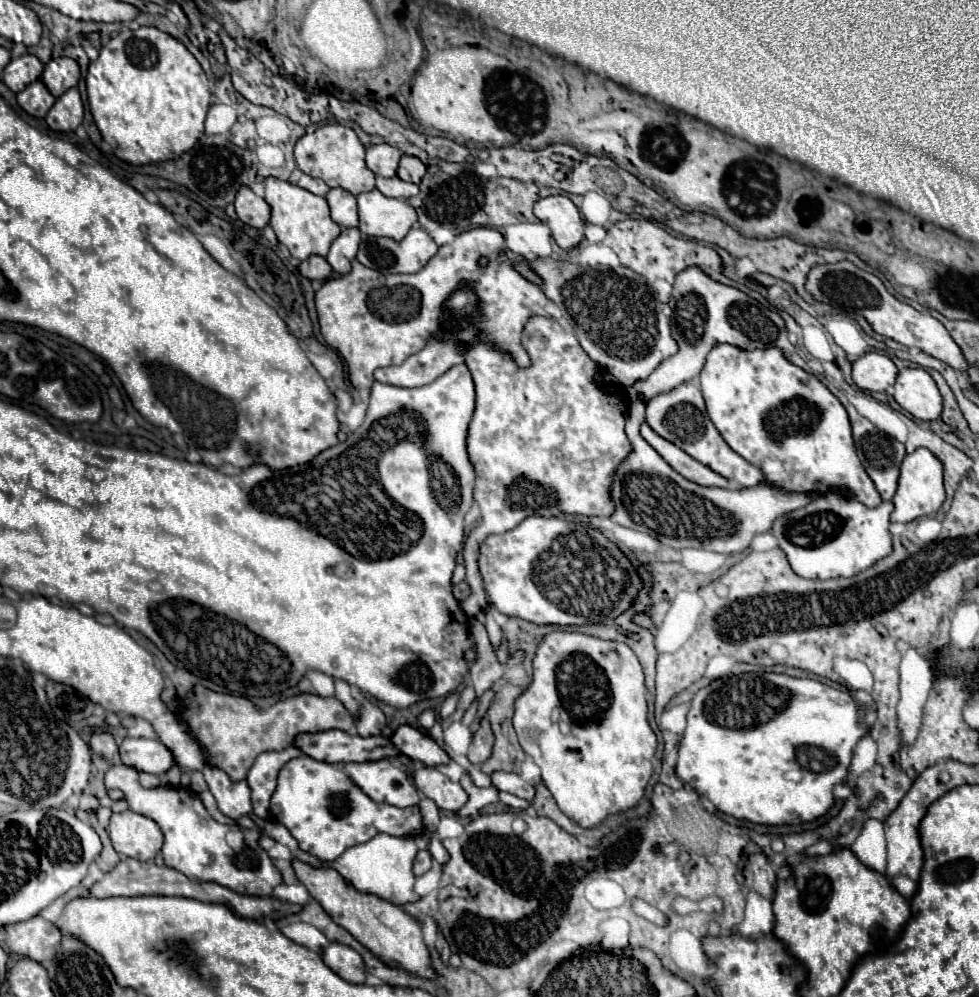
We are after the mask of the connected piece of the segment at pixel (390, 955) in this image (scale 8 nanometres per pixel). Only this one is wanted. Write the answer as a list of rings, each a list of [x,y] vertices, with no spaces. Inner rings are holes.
[[[292,859],[292,867],[296,871],[296,877],[298,881],[308,889],[308,893],[324,907],[324,911],[338,923],[342,925],[346,931],[350,931],[364,947],[368,947],[374,955],[378,955],[382,961],[386,963],[394,963],[418,977],[434,977],[434,971],[430,967],[430,955],[428,955],[428,949],[424,945],[424,939],[422,939],[422,927],[418,925],[416,919],[412,919],[402,907],[386,901],[386,899],[380,899],[378,895],[372,895],[372,893],[360,893],[356,891],[356,887],[352,883],[346,883],[346,879],[334,869],[334,867],[312,867],[300,859]]]

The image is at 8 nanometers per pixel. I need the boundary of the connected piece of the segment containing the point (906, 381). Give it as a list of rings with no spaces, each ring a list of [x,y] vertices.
[[[904,369],[894,385],[894,399],[902,409],[922,421],[936,421],[942,415],[942,395],[924,369]]]

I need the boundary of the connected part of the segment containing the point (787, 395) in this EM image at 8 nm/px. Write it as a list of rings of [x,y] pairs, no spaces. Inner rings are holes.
[[[718,345],[714,347],[714,351],[710,351],[700,373],[700,381],[708,417],[712,419],[722,439],[748,463],[758,465],[770,485],[790,493],[820,495],[842,489],[866,507],[878,507],[882,503],[874,481],[868,477],[856,455],[844,405],[814,375],[786,361],[782,351],[778,351],[776,347],[744,351],[734,345]]]

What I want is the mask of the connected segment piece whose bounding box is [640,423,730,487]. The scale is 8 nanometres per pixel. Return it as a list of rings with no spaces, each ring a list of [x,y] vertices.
[[[643,423],[640,427],[641,436],[656,450],[658,455],[674,469],[678,471],[682,477],[704,485],[704,487],[724,487],[730,485],[730,481],[722,475],[718,475],[716,471],[712,471],[710,467],[702,465],[700,461],[696,461],[694,457],[690,457],[688,453],[684,453],[682,449],[678,449],[674,443],[666,441],[654,432],[647,423]]]

